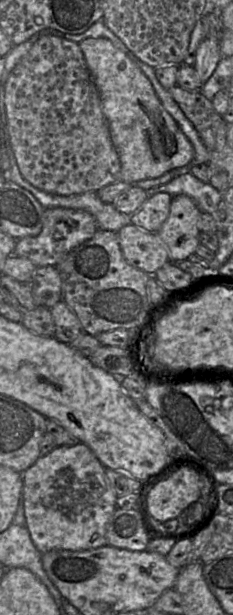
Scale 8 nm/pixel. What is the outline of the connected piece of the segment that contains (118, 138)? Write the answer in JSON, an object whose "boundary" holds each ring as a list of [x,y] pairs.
{"boundary":[[[88,38],[78,44],[99,92],[111,140],[120,159],[118,180],[135,184],[192,165],[194,148],[191,142],[164,109],[150,80],[136,62],[108,39]]]}

